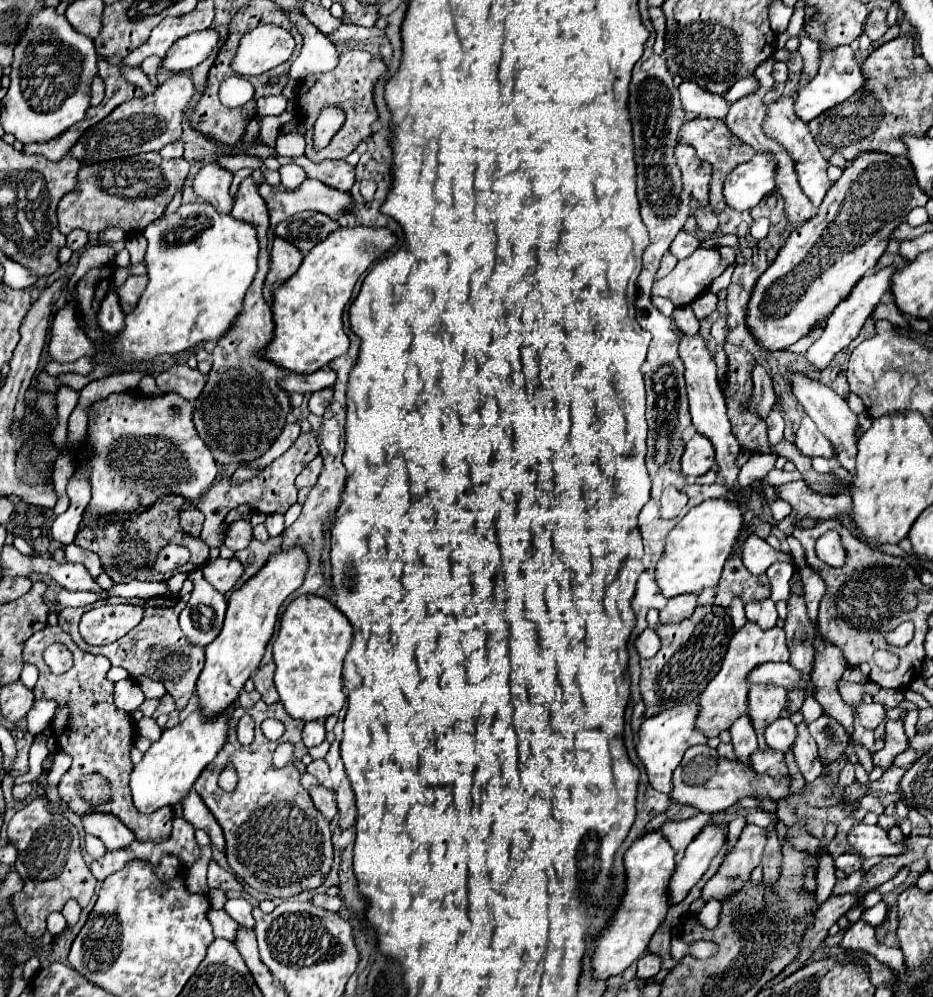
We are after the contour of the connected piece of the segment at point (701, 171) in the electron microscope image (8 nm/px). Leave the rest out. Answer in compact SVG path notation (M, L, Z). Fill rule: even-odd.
M682 143L676 147L676 159L678 159L678 167L682 171L682 183L686 187L692 187L694 199L706 207L712 165L708 165L706 161L700 161L696 157L696 151L688 145L682 145Z

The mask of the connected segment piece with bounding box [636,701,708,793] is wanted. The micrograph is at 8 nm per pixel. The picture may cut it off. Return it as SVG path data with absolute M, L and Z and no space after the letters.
M690 701L690 703L678 705L676 709L668 709L668 711L662 711L660 715L644 719L644 723L640 725L636 753L638 753L638 759L646 767L650 785L656 791L668 793L668 789L672 789L672 773L680 765L688 747L706 745L708 739L694 727L696 715L698 715L698 705L696 705L696 701Z

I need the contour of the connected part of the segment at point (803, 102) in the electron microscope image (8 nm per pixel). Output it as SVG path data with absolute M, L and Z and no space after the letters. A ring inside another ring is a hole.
M836 47L822 51L822 65L814 79L810 79L796 95L794 95L794 109L802 121L816 119L822 111L846 101L864 85L864 77L860 73L860 63L854 59L854 51L850 47Z

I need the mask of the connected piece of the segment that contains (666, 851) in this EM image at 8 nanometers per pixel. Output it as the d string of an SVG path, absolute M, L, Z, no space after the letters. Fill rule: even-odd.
M660 831L646 833L644 837L632 843L632 847L624 853L624 871L624 897L608 925L600 931L600 935L594 941L592 967L596 979L610 979L614 975L620 975L632 961L644 955L650 937L660 927L670 909L668 881L674 873L674 851L664 841Z

